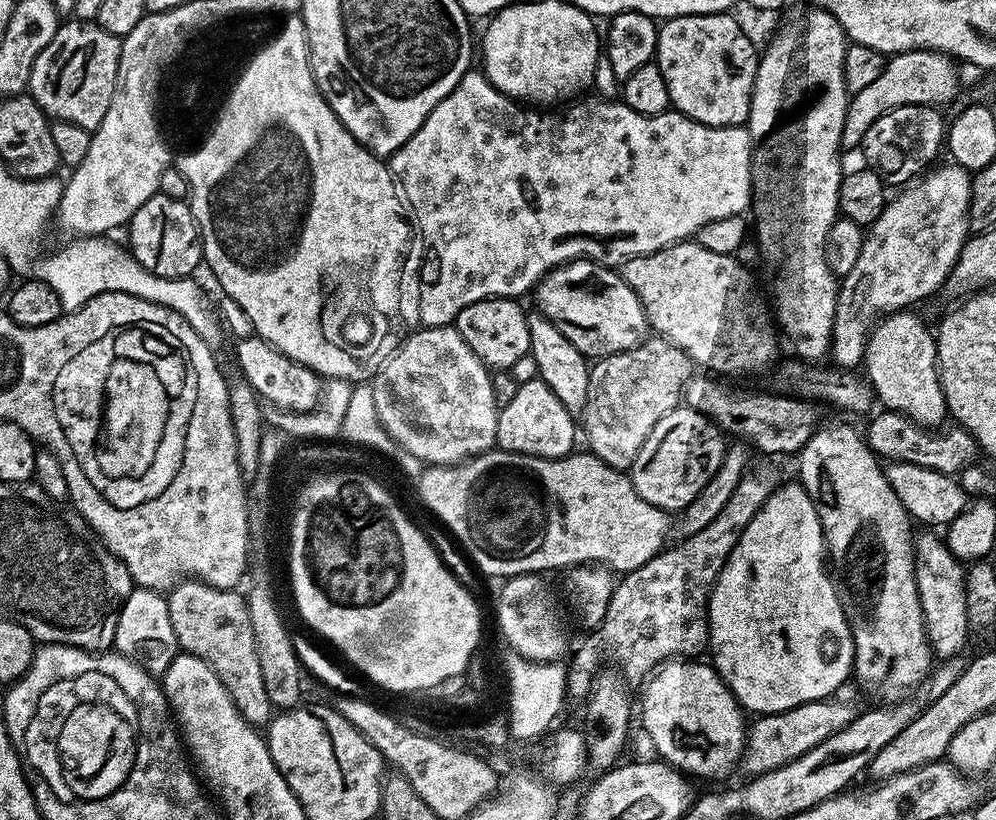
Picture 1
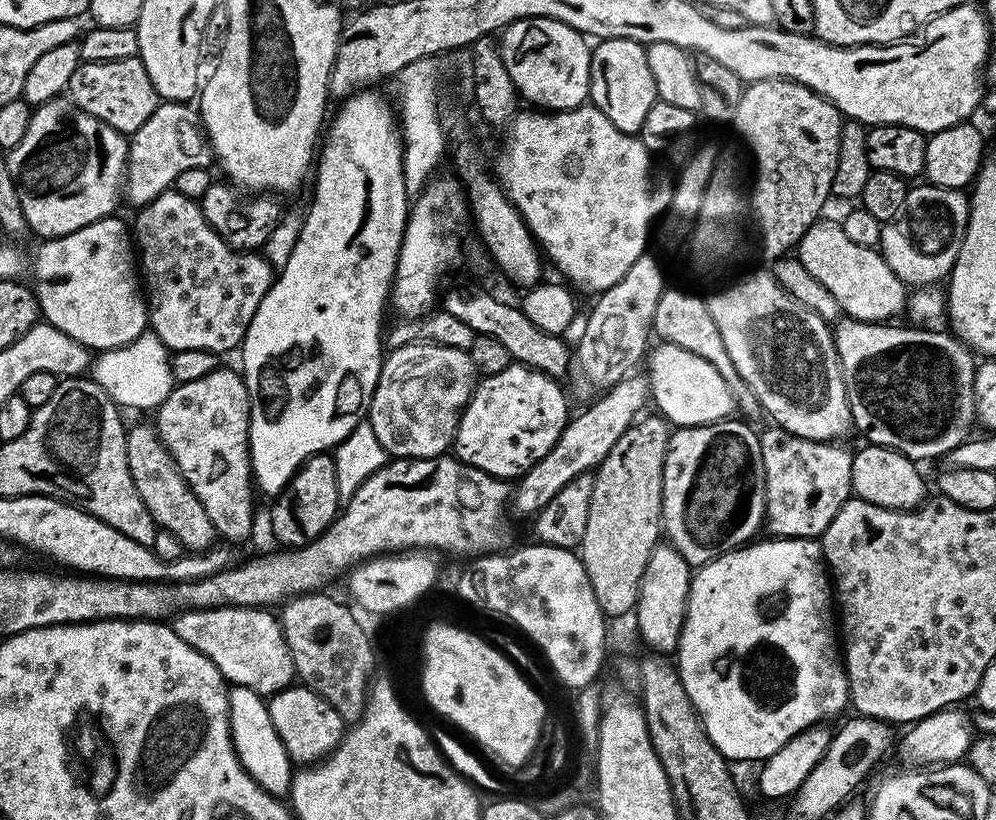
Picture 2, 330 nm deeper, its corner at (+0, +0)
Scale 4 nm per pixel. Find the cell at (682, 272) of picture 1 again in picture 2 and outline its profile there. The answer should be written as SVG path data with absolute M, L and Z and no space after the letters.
M840 318L835 321L834 327L832 328L832 337L834 338L834 342L836 343L836 352L840 356L840 368L844 371L844 385L846 386L846 394L848 395L848 405L850 406L850 410L852 411L852 422L855 428L855 431L860 431L863 438L869 444L877 444L878 446L882 446L883 448L893 448L894 450L898 450L902 454L906 454L911 460L917 462L925 462L924 460L936 460L939 458L947 457L948 453L954 450L959 444L969 439L970 433L968 431L971 430L972 424L974 428L974 419L976 417L976 408L973 407L972 401L970 399L972 395L972 383L974 382L974 374L976 373L976 365L977 361L974 359L973 353L969 351L969 349L965 348L963 344L960 343L959 340L956 339L955 336L949 334L947 331L944 332L931 332L931 327L928 326L907 326L908 328L899 328L896 325L896 322L869 322L867 320L854 320L851 318Z

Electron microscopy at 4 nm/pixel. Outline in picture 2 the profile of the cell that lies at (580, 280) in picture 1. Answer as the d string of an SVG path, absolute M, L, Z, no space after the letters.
M667 342L657 343L657 348L653 347L646 356L646 379L650 389L650 400L657 404L659 415L668 421L669 425L676 428L693 428L703 424L717 424L720 420L729 419L734 412L734 401L722 374L706 362L706 358L698 358L698 354L690 354L690 350L682 350L682 346L674 346Z

